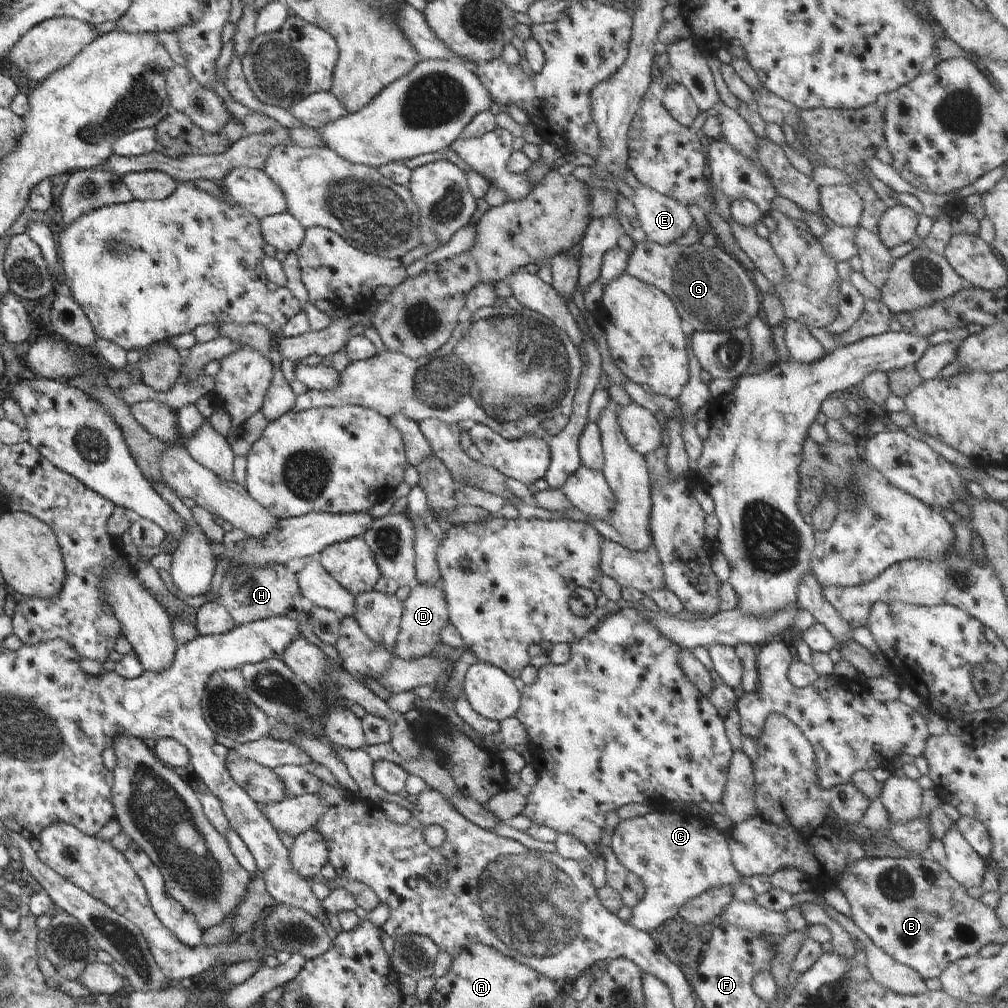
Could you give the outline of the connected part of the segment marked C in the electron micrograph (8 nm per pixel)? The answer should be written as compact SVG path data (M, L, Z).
M666 808L664 811L654 811L644 816L622 820L614 827L610 848L614 856L618 858L618 862L639 876L644 883L645 897L631 908L632 917L626 924L647 933L656 930L658 926L666 924L669 920L674 920L681 906L706 890L722 888L722 886L735 890L744 881L744 876L732 864L727 834L722 834L718 829L702 824L700 817L687 810L682 812Z

